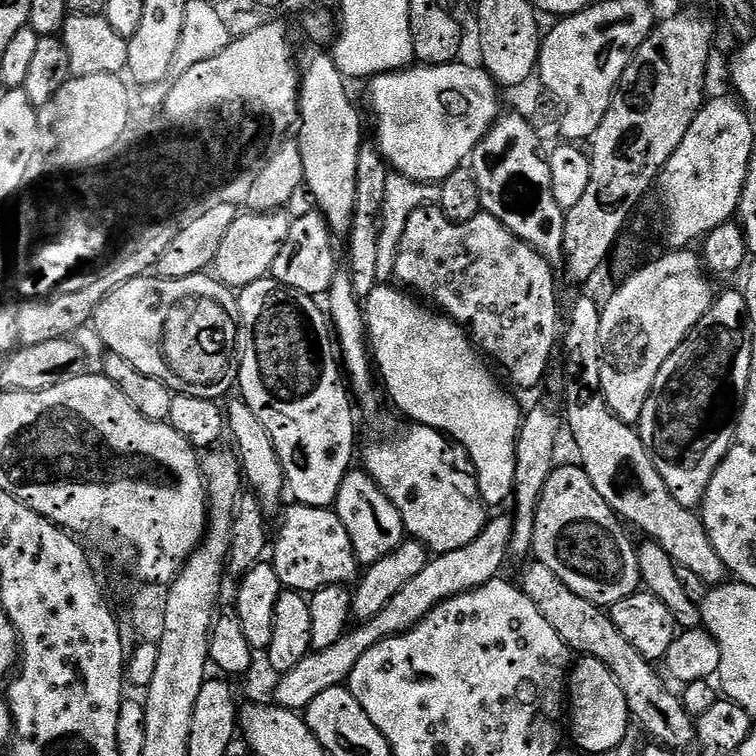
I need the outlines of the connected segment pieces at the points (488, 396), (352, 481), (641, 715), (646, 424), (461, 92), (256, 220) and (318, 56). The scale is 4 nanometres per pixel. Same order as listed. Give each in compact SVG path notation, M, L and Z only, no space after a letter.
M377 283L366 298L370 351L383 387L386 392L388 387L397 410L409 416L411 423L438 430L468 451L476 463L474 475L480 497L489 509L507 500L509 503L516 491L516 443L522 408L520 412L515 398L484 365L485 357L460 325L425 306L415 295L387 287L387 283Z
M349 470L342 486L338 490L338 498L334 505L334 511L346 526L348 537L352 543L352 549L356 554L356 559L361 565L378 563L386 558L399 544L403 544L406 539L402 514L386 498L386 494L374 482L374 478L369 476L367 471Z
M532 562L518 584L528 595L530 602L534 602L538 610L542 610L546 622L550 622L550 626L558 630L558 638L562 638L562 642L566 642L573 653L581 657L598 658L598 662L602 662L616 675L622 686L622 694L626 694L629 713L634 717L635 723L637 720L656 739L653 741L657 745L679 750L687 744L696 744L696 720L684 708L683 699L668 689L669 681L656 673L657 665L644 657L624 637L622 630L614 626L611 615L601 605L574 594L574 590L570 590L570 586L566 586L566 582L562 582L562 578L558 578L558 574L550 570L550 566L539 562Z
M743 291L730 292L721 298L719 295L713 303L712 311L707 312L698 322L695 335L680 349L674 367L663 377L658 391L645 406L640 419L638 431L652 451L658 474L662 474L670 494L674 494L674 498L678 498L678 502L687 508L696 510L703 505L710 482L720 464L727 458L732 443L736 441L736 428L740 425L744 397L748 394L748 383L754 378L751 331L753 332L748 322L748 303Z
M460 63L410 66L398 72L381 72L379 76L371 77L372 89L368 96L372 99L372 116L376 119L376 140L380 143L378 152L399 175L422 184L439 185L447 176L454 174L454 170L462 167L501 119L501 89L492 75L483 67L471 68Z
M248 210L237 215L230 230L226 230L226 238L222 238L222 246L218 246L214 265L216 279L233 290L245 288L265 279L271 273L274 262L292 229L293 217L287 216L286 213L287 211L284 210L275 212Z
M313 48L314 50L308 51L304 56L304 64L302 60L302 73L301 73L301 88L300 88L300 110L298 113L298 122L301 123L300 126L300 137L297 137L296 143L302 153L303 162L303 172L305 187L309 188L315 202L318 204L317 209L320 214L327 221L329 228L335 234L340 236L349 235L352 229L353 218L356 215L356 202L357 202L357 168L359 166L359 160L362 157L362 120L357 108L354 106L353 102L350 100L346 84L348 84L347 79L341 74L337 68L335 62L335 57L331 53L324 53L323 49Z

